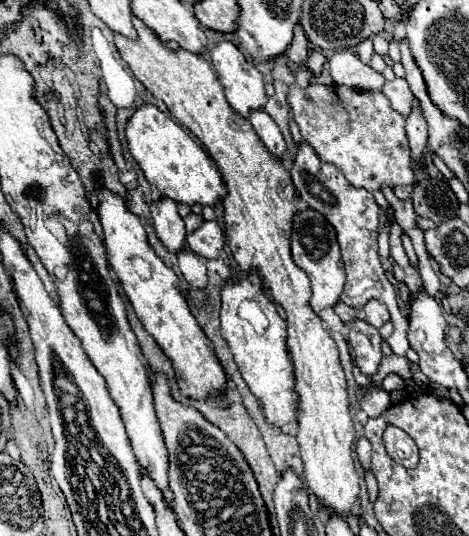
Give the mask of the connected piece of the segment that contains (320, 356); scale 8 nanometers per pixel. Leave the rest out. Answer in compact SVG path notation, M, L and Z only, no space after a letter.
M138 18L132 20L134 28L138 32L138 40L124 38L120 34L114 34L114 44L122 56L122 60L130 66L134 76L152 92L156 98L160 98L174 120L178 120L184 128L188 128L206 148L210 158L216 162L222 180L226 184L226 198L224 204L224 232L228 238L228 246L232 250L232 256L236 258L242 272L258 270L262 282L266 288L272 290L274 302L280 304L286 310L286 322L288 322L288 352L294 362L294 376L296 376L296 392L298 392L298 444L300 454L304 460L304 480L308 488L316 494L318 502L332 510L332 516L348 518L350 514L362 518L360 498L358 498L358 474L352 460L352 442L354 442L354 424L348 410L348 394L346 394L346 378L338 360L338 348L328 330L322 326L322 320L312 312L310 308L310 280L302 268L298 268L290 254L290 234L292 234L292 218L296 214L296 188L290 180L290 172L282 166L282 160L272 156L258 134L254 132L252 124L238 116L232 106L228 104L224 96L224 88L208 60L204 60L198 54L192 54L188 50L182 50L174 42L160 42L156 34L146 28Z

